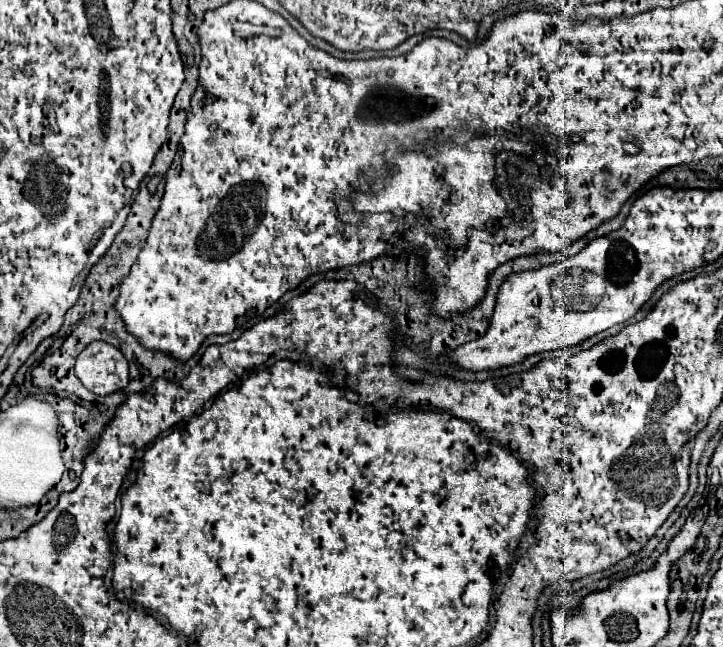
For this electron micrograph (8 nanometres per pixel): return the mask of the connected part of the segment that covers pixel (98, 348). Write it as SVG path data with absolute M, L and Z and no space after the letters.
M92 341L76 359L76 375L92 393L108 395L126 387L128 361L118 347Z

